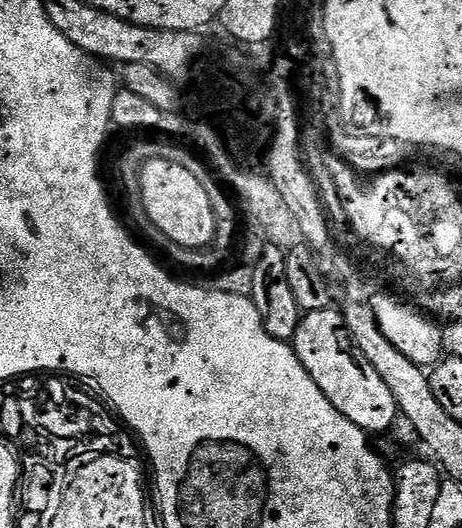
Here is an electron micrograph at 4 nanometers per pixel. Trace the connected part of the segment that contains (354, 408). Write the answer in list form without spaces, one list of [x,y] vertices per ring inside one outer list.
[[[338,309],[313,310],[304,313],[299,319],[299,327],[293,339],[293,349],[301,360],[305,372],[321,388],[321,392],[357,428],[366,430],[368,435],[376,436],[382,432],[390,431],[397,415],[399,406],[393,400],[393,392],[377,376],[377,368],[365,360],[365,356],[357,348],[357,344],[351,339],[351,333],[347,327],[342,313]]]

